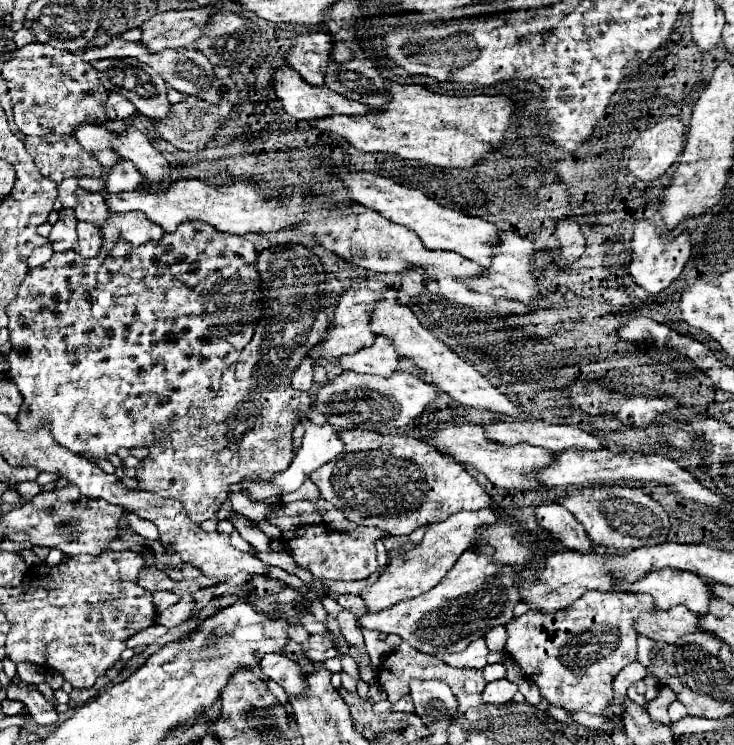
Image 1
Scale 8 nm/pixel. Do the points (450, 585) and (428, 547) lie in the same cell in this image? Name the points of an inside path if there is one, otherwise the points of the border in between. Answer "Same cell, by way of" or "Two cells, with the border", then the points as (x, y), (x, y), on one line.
Two cells, with the border (398, 604), (431, 591), (432, 587), (435, 587), (444, 579), (448, 571), (452, 569), (453, 564), (460, 558), (460, 555), (473, 547)

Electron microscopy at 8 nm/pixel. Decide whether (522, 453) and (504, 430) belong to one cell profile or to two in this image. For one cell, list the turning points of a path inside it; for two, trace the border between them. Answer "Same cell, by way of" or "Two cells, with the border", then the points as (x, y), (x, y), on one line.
Two cells, with the border (481, 425), (484, 428), (488, 441), (492, 443), (509, 446), (517, 445), (518, 443), (528, 443), (528, 445), (549, 449), (555, 454)

